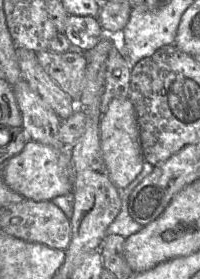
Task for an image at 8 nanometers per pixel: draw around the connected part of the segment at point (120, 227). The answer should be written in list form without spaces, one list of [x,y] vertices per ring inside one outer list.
[[[145,162],[141,173],[123,190],[120,190],[121,209],[114,221],[108,226],[106,235],[118,234],[125,239],[139,232],[144,226],[137,223],[129,214],[129,198],[134,189],[153,171],[155,166]]]

